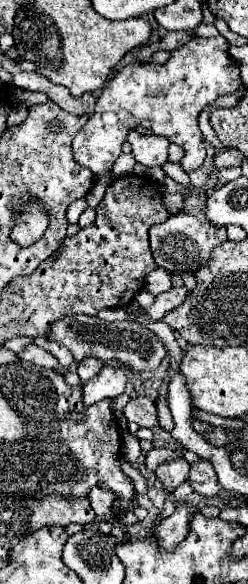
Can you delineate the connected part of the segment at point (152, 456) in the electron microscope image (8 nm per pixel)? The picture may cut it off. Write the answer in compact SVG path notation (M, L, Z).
M166 448L152 449L147 453L145 465L148 470L155 471L158 465L163 463L166 458L170 458L171 461L180 457L182 457L181 451L172 451Z

